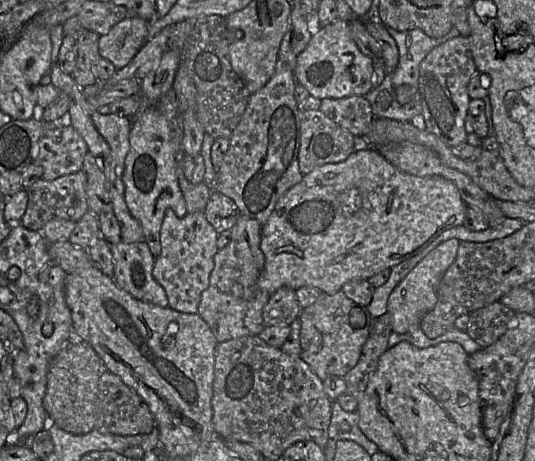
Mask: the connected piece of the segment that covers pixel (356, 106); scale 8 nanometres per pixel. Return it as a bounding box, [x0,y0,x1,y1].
[319,95,375,139]

